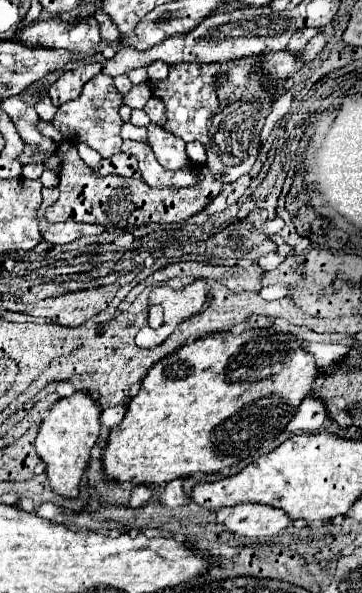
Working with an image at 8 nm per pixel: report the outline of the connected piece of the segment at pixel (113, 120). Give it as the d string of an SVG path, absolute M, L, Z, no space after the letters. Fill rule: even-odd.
M95 75L81 91L75 101L69 101L59 107L53 125L73 143L87 143L95 149L103 159L121 151L123 139L119 137L119 129L123 125L119 117L119 107L123 105L123 97L113 87L113 77L109 75Z

